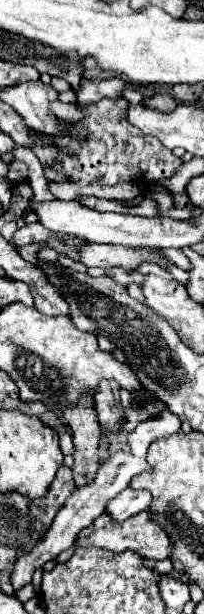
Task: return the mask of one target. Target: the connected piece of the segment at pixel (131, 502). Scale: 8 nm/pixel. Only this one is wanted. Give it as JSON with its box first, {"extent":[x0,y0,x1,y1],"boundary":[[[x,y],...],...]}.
{"extent":[106,488,152,522],"boundary":[[[126,488],[126,490],[122,490],[122,494],[118,494],[116,498],[110,498],[110,502],[106,502],[106,514],[112,516],[116,522],[122,522],[142,510],[148,510],[150,500],[152,500],[152,496],[146,490]]]}

